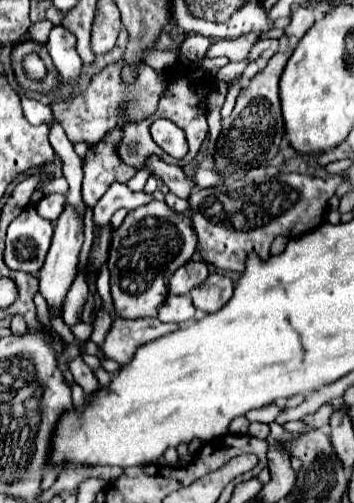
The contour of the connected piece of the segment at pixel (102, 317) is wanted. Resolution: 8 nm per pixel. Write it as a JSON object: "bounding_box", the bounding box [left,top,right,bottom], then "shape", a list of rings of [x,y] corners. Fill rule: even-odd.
{"bounding_box":[90,308,112,345],"shape":[[[101,308],[92,323],[93,331],[90,340],[101,345],[111,325],[112,319],[109,313],[104,308]]]}

